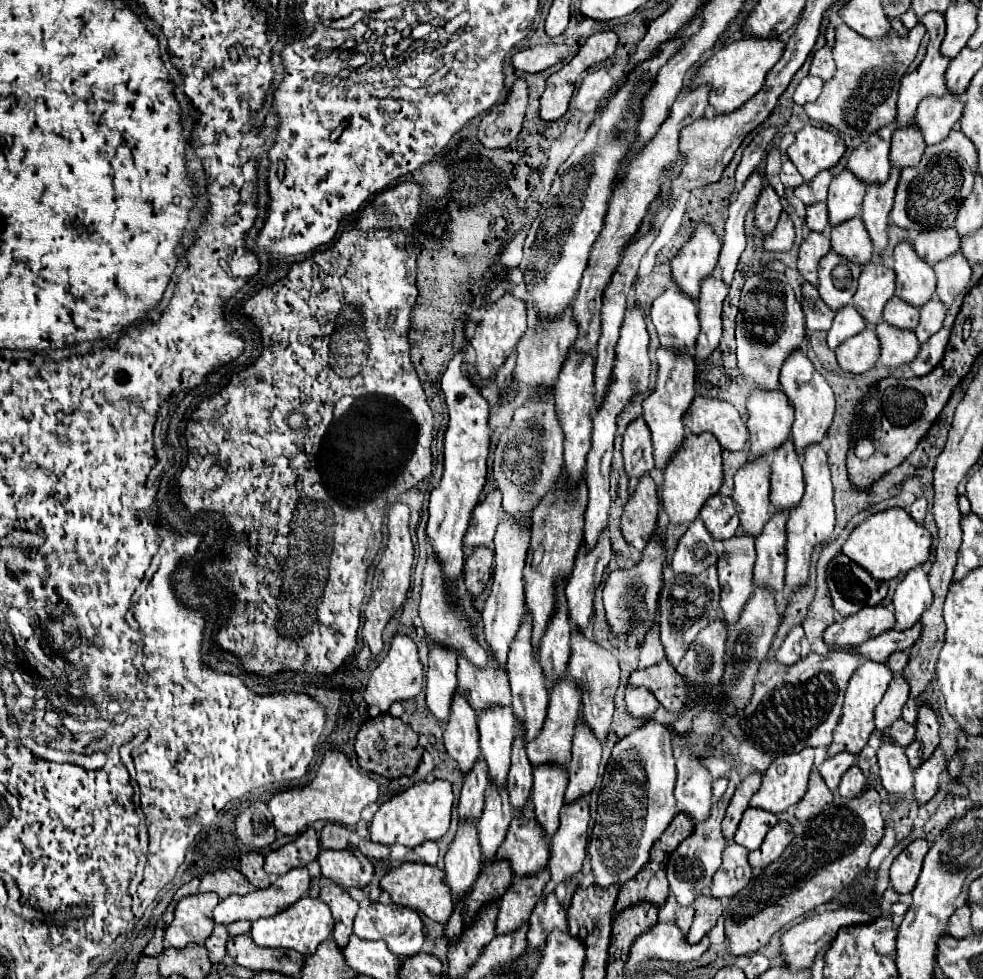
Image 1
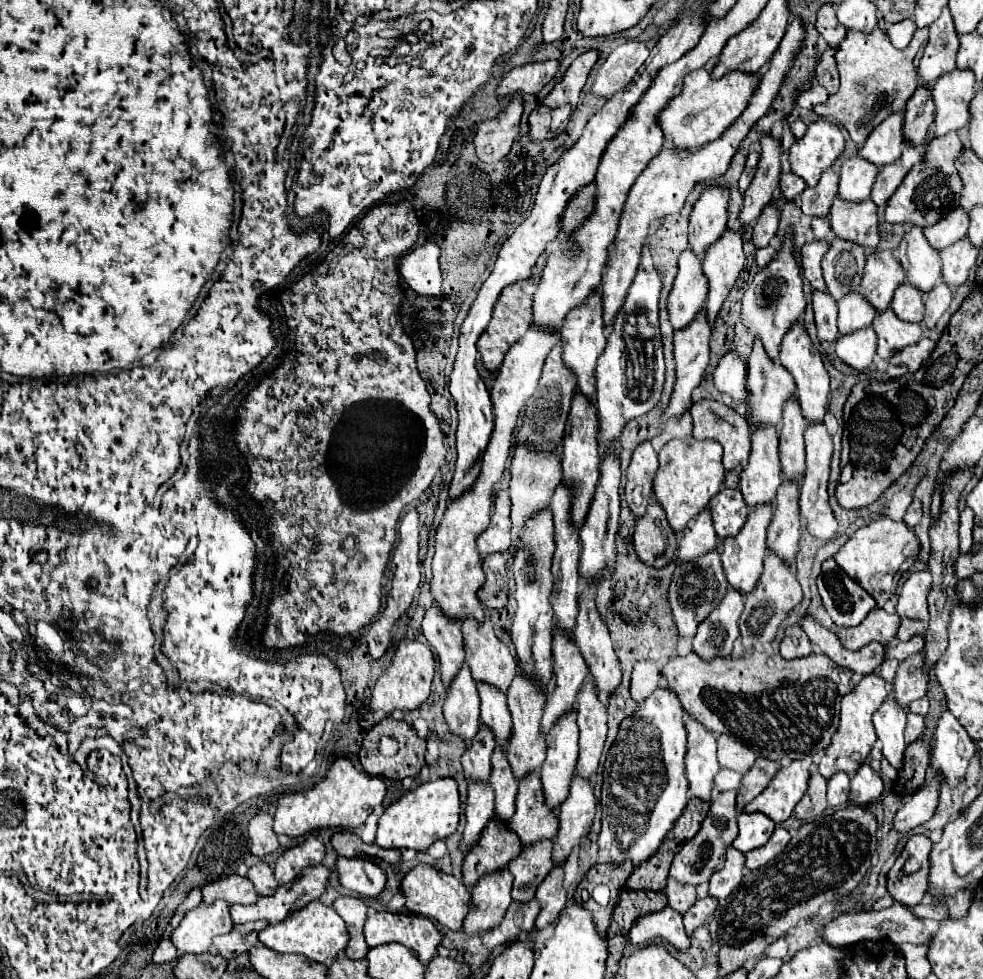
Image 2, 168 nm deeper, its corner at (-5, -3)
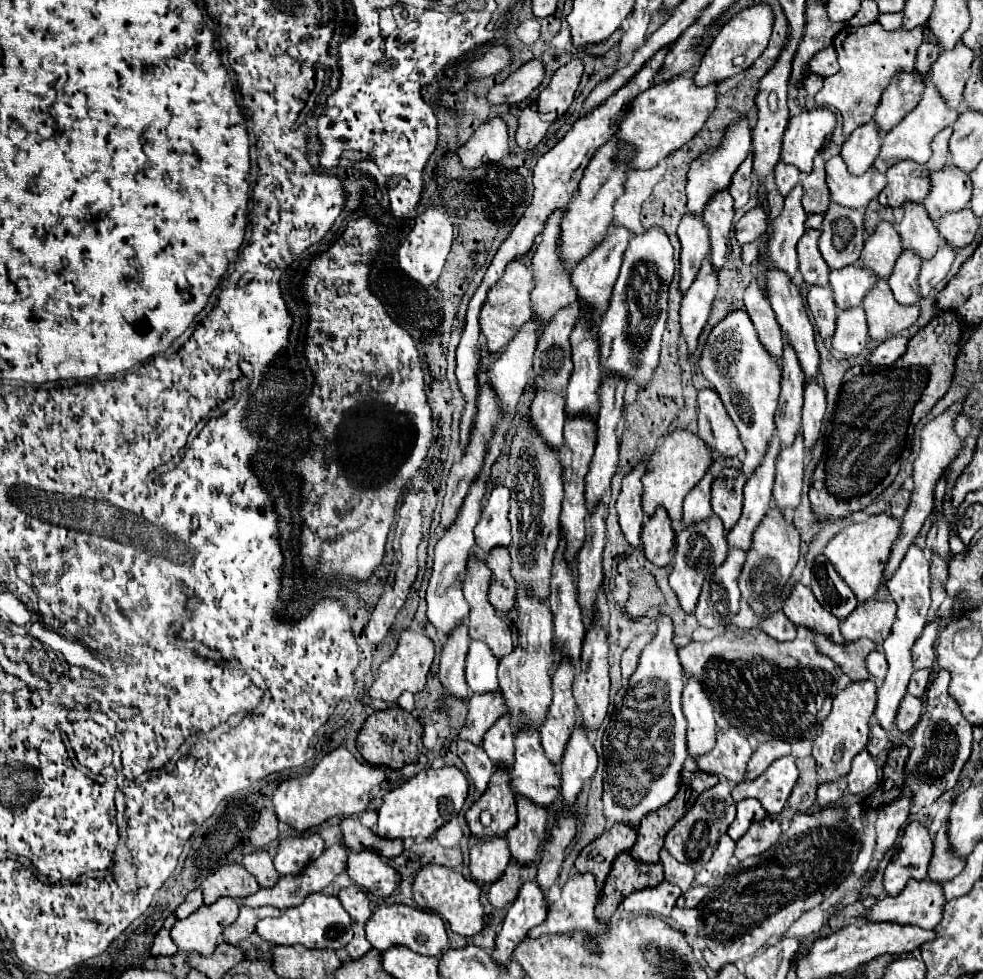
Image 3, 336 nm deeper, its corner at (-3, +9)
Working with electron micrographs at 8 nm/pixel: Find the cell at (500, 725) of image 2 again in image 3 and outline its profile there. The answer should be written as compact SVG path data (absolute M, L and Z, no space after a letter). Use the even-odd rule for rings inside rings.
M469 642L467 652L467 664L465 664L465 680L471 692L497 692L499 680L497 680L497 664L499 660L483 646L483 642Z

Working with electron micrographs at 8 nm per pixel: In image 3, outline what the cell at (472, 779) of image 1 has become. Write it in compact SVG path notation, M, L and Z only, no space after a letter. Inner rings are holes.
M501 690L495 694L471 694L467 706L469 706L469 712L459 738L465 738L475 744L481 744L483 734L489 730L489 726L497 718L509 712L507 704L503 702Z

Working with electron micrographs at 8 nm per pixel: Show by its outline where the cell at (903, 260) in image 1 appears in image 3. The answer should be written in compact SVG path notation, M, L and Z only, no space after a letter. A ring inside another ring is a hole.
M905 202L903 210L905 216L897 224L903 248L913 248L921 258L931 258L943 242L935 222L931 222L921 202Z

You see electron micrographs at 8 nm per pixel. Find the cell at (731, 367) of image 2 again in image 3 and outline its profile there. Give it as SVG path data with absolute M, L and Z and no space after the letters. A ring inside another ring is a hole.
M745 310L729 312L707 336L705 348L699 358L701 374L711 382L711 386L721 396L727 414L735 422L739 436L745 444L745 460L741 470L745 476L751 476L753 470L761 464L767 444L775 432L775 410L779 398L779 382L781 382L781 364L777 358L771 358L759 336L755 334L755 326Z

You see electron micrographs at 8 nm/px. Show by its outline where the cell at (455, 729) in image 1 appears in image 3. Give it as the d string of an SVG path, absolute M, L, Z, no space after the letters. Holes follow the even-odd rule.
M457 626L445 640L441 650L441 666L439 676L443 686L457 698L467 700L469 688L465 682L465 658L469 648L469 634L467 626Z

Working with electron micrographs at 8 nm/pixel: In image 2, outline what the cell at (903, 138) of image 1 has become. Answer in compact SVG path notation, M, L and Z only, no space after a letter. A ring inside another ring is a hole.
M919 86L915 94L909 98L907 110L905 110L903 138L911 146L921 146L925 142L925 134L933 124L933 114L935 114L935 106L931 100L931 92Z

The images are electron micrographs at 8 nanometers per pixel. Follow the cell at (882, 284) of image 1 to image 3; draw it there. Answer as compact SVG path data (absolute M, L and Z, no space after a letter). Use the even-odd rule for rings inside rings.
M879 222L875 226L875 232L865 240L865 248L857 264L869 268L879 278L887 278L901 252L903 246L895 226L891 222Z

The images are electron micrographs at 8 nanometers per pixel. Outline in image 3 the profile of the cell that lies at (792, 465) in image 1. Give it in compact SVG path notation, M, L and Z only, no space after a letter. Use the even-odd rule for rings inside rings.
M783 346L783 378L781 378L781 396L779 408L775 412L777 436L783 446L793 444L797 432L801 430L801 406L803 406L803 370L799 370L799 360L791 346Z

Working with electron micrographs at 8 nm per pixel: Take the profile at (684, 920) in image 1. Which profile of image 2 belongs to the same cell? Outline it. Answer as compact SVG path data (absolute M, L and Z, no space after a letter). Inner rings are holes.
M673 878L667 880L667 888L665 888L665 896L669 900L669 906L673 910L677 910L679 914L685 914L689 910L689 906L693 906L693 902L697 900L697 892L693 886L685 886L675 882Z

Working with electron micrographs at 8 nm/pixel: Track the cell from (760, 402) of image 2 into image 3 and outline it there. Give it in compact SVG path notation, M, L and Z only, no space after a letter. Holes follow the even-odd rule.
M753 278L751 284L745 288L743 302L745 302L745 308L747 308L753 324L755 324L761 344L779 360L783 354L783 336L781 336L779 324L775 320L775 312L771 310L771 304L765 298L763 288L759 286L757 278Z

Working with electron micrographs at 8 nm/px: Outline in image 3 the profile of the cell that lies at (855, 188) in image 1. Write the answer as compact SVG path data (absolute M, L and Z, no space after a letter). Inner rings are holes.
M875 122L855 128L841 148L841 158L845 160L851 174L865 174L881 150L881 134Z

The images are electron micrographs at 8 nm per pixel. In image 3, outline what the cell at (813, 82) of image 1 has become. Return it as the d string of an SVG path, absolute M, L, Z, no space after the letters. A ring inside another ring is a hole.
M811 72L811 74L805 78L805 90L807 90L807 94L813 96L813 94L817 94L821 88L823 88L823 78Z

